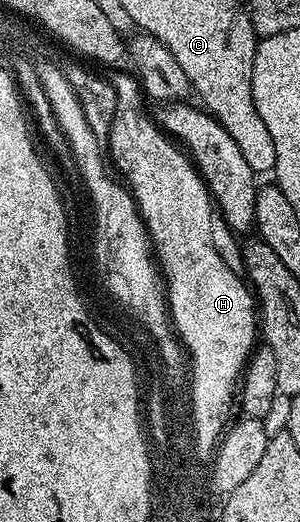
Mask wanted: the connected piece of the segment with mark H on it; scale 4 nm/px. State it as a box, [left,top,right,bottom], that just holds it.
[108,74,259,454]

